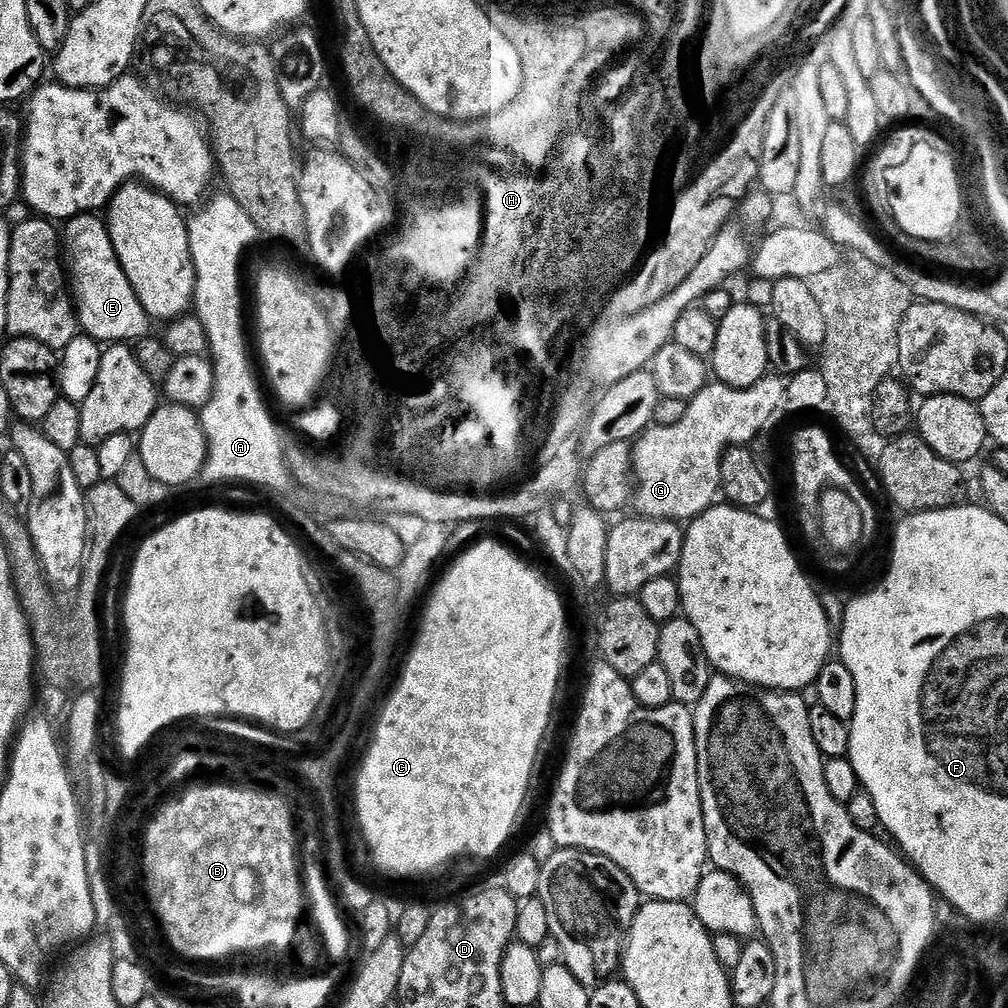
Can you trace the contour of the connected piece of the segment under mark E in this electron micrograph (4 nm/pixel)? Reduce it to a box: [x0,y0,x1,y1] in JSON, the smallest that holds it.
[62,215,149,342]

